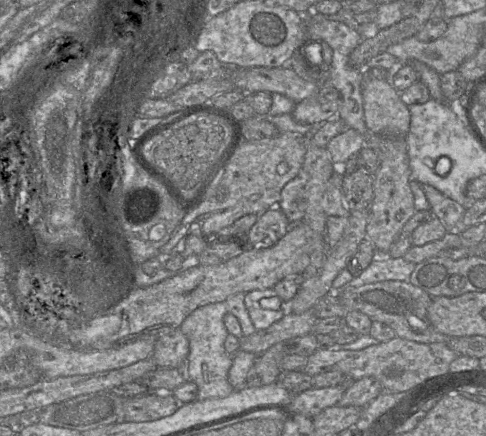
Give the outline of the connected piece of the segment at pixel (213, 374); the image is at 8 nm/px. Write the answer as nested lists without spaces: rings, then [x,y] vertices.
[[[236,293],[224,301],[199,307],[191,312],[179,326],[179,329],[188,339],[189,353],[184,366],[176,369],[181,369],[185,381],[191,380],[197,385],[196,400],[224,398],[234,391],[228,381],[232,355],[229,355],[224,348],[224,341],[229,333],[224,325],[223,317],[227,313],[233,314],[239,320],[244,337],[256,331],[244,303],[245,294]]]

